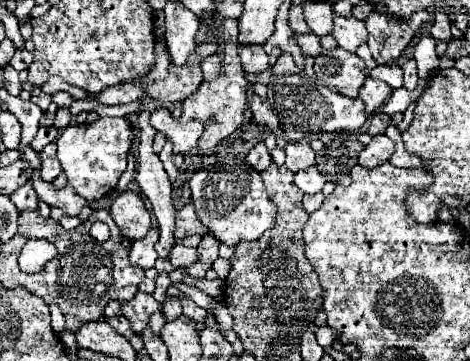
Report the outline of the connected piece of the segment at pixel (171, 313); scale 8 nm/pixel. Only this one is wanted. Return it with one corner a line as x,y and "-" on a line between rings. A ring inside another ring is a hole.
168,297
166,303
162,305
162,311
166,313
166,321
174,321
182,315
182,305
180,305
180,299
178,297

